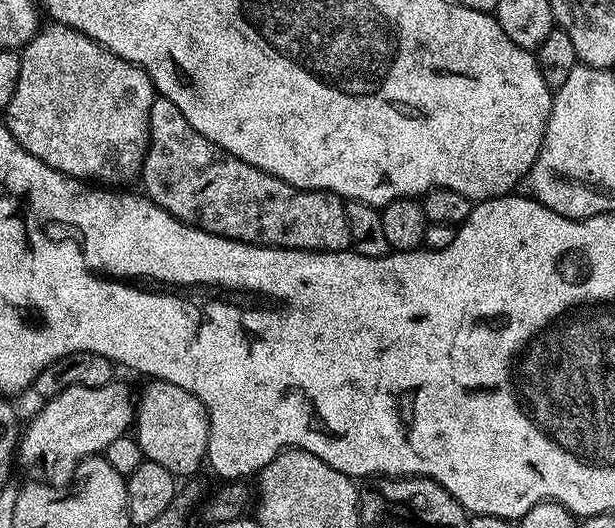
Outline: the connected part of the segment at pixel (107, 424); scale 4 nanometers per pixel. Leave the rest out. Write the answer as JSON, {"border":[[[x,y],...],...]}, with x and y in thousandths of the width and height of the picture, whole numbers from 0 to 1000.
{"border":[[[182,720],[164,735],[112,735],[93,750],[75,756],[70,771],[57,784],[50,801],[42,801],[28,847],[28,875],[52,905],[57,917],[68,917],[85,924],[107,922],[122,903],[122,888],[141,867],[166,862],[184,841],[184,833],[202,828],[215,813],[220,795],[216,767],[216,739],[193,720]]]}

